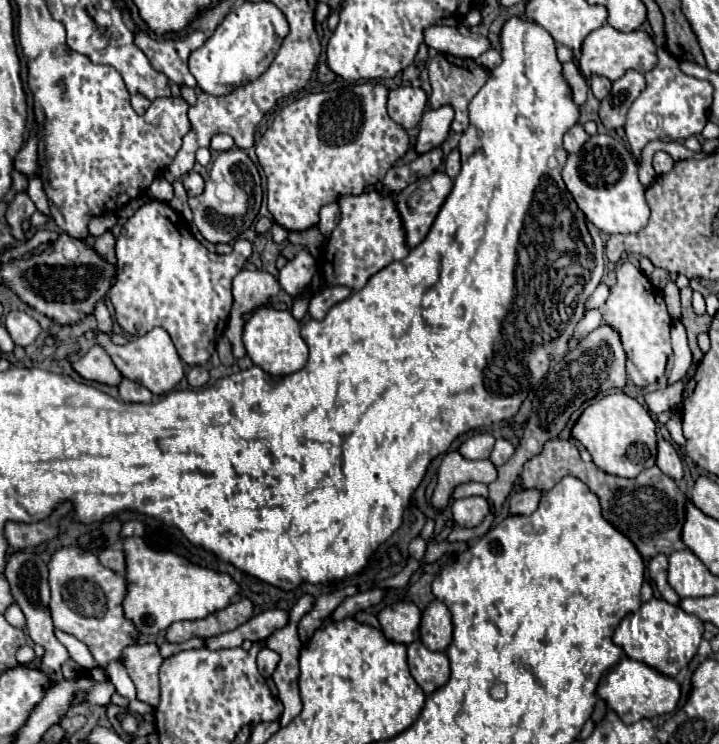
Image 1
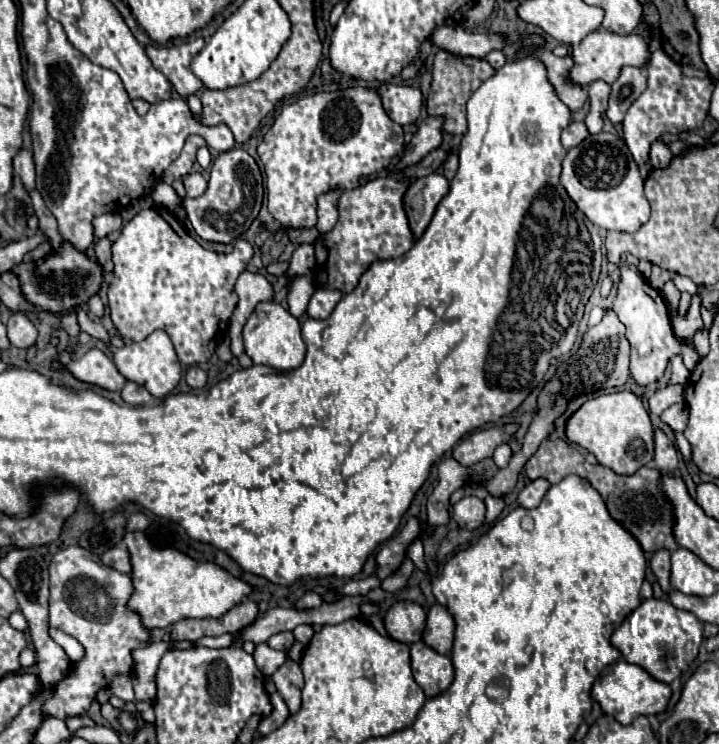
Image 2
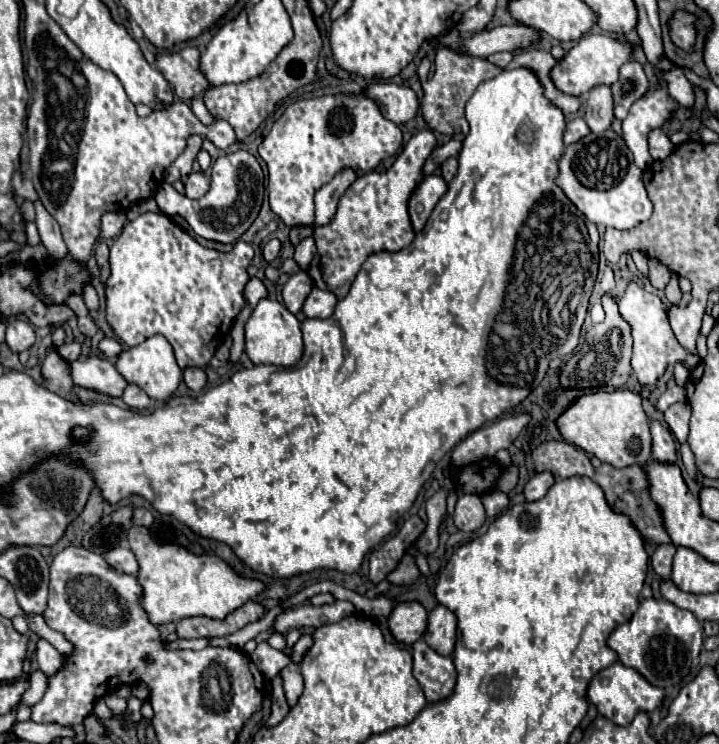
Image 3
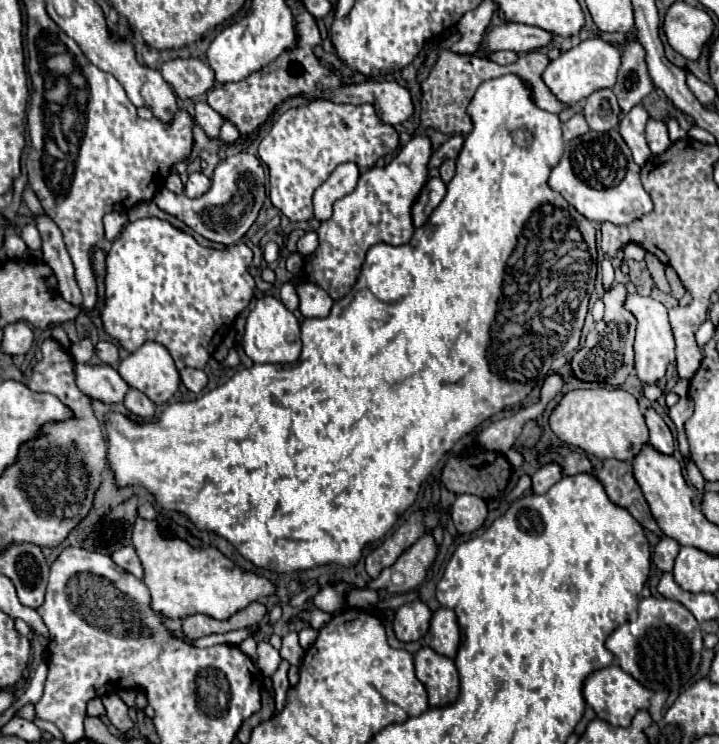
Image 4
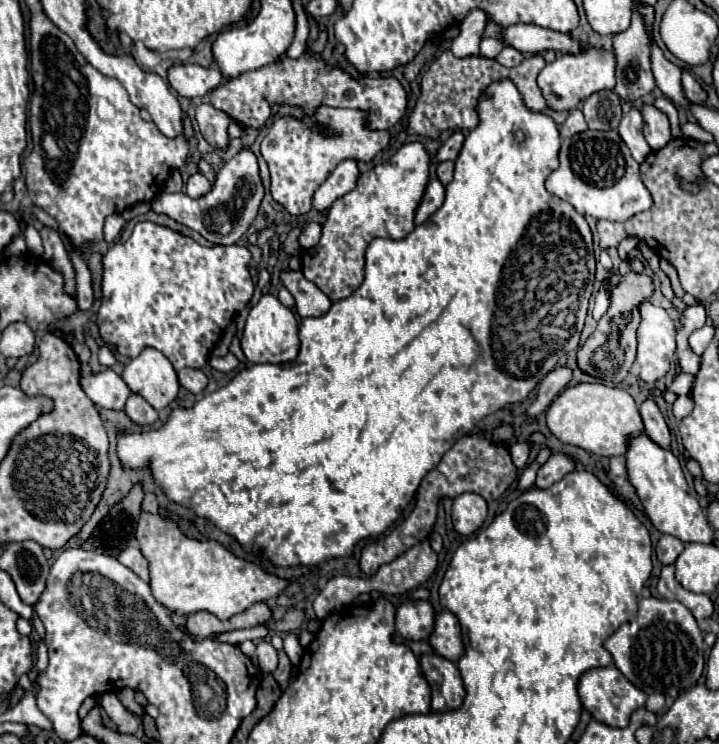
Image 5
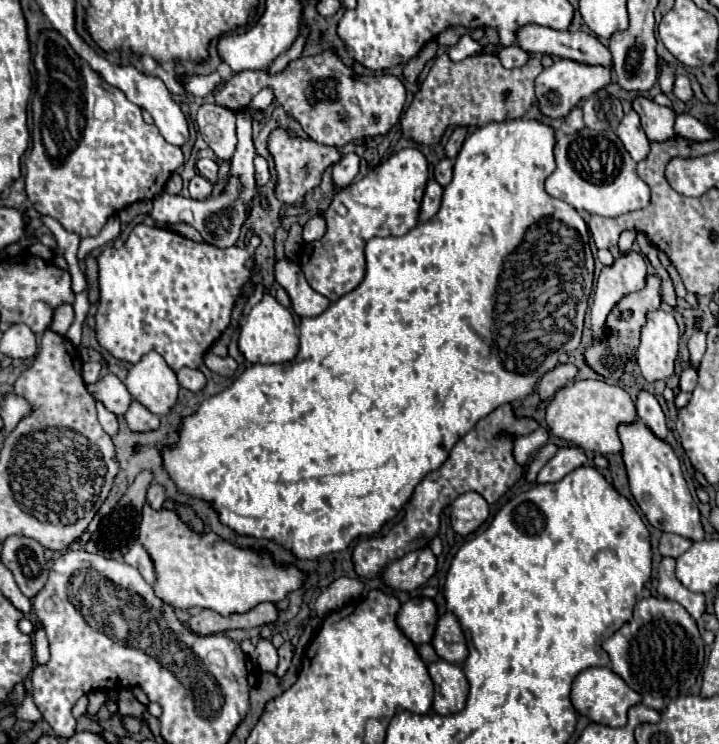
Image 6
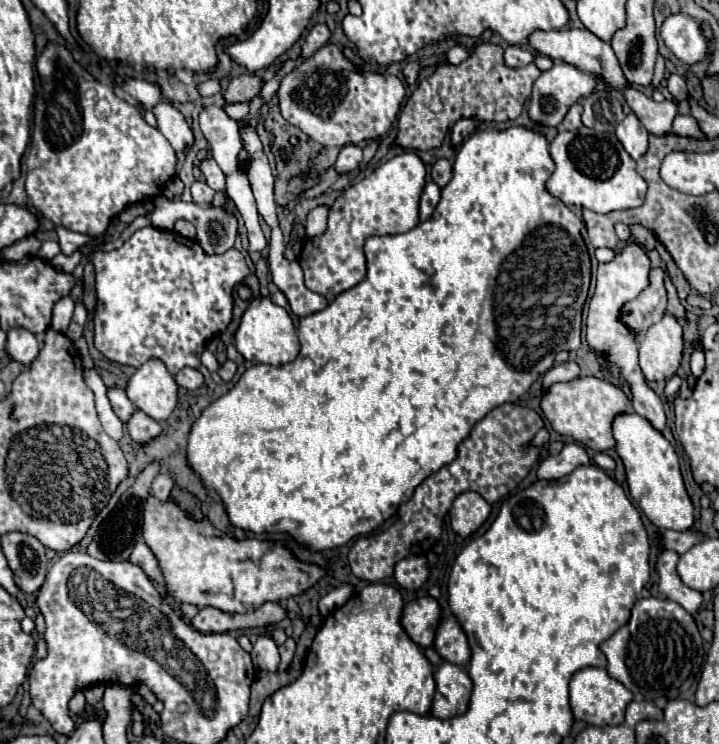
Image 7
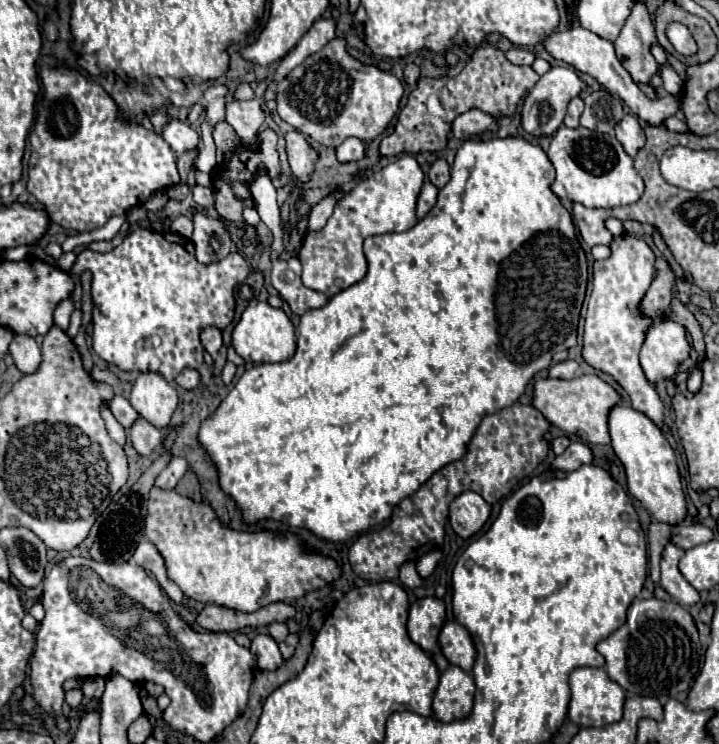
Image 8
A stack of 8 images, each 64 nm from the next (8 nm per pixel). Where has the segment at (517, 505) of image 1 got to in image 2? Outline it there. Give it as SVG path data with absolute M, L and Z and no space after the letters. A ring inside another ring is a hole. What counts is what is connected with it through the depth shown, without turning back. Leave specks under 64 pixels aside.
M540 478L534 480L534 482L528 482L528 484L522 488L522 492L518 494L518 498L516 498L518 506L528 508L528 510L536 508L536 506L540 504L540 500L544 498L544 494L546 494L548 488L550 488L550 484L548 484L546 480L540 480Z

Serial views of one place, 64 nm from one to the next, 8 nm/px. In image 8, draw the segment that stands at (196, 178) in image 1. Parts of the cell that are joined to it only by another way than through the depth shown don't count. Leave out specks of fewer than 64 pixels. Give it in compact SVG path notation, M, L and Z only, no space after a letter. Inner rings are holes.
M196 184L196 186L192 188L192 194L194 194L194 202L196 202L198 206L208 208L208 206L214 204L214 190L208 188L208 186L200 186L200 184Z

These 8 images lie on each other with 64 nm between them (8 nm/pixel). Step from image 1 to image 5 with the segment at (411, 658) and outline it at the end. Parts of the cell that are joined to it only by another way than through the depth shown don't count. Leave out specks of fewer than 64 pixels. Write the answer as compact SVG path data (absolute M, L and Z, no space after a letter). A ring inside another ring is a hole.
M438 654L420 656L420 670L432 690L432 706L436 712L456 710L464 702L464 686L460 670L454 662Z

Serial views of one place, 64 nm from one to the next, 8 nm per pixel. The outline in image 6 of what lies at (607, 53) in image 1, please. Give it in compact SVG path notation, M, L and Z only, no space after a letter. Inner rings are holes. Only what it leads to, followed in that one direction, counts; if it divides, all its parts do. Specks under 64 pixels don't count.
M554 58L554 64L544 68L540 76L536 78L536 98L538 106L546 116L562 118L566 116L578 102L588 98L590 94L598 92L600 88L606 88L612 84L612 70L608 66L588 66L584 62L566 60L566 58Z

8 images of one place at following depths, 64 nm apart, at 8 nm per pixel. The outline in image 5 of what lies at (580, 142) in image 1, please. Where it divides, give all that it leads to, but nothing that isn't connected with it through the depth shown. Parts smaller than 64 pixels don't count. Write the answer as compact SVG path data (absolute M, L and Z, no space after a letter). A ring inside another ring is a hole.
M574 110L568 120L560 126L560 134L562 138L568 138L568 136L574 136L574 134L580 134L584 132L588 126L586 126L586 120L584 120L584 114L580 110Z

